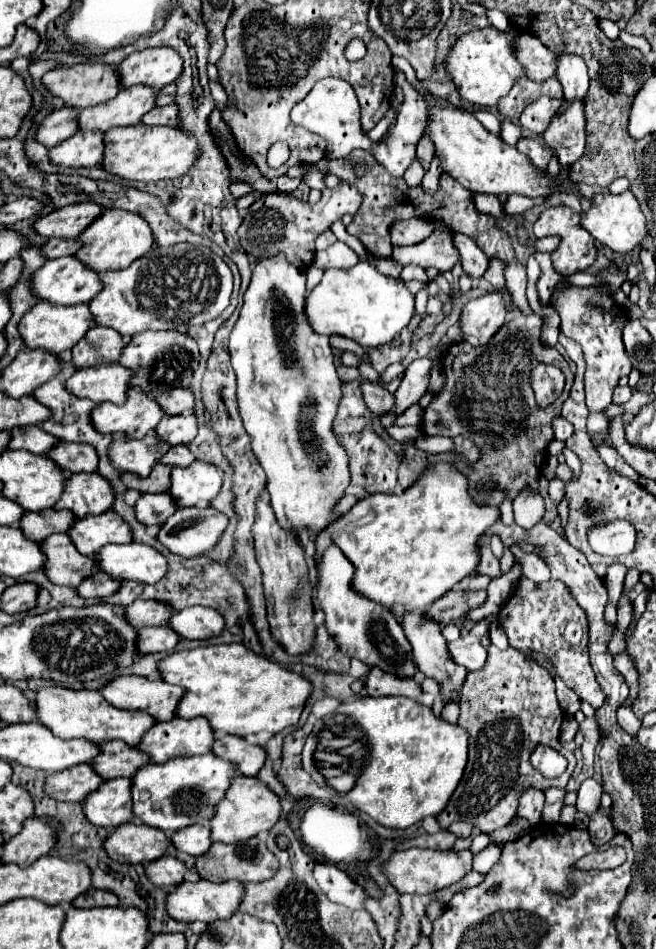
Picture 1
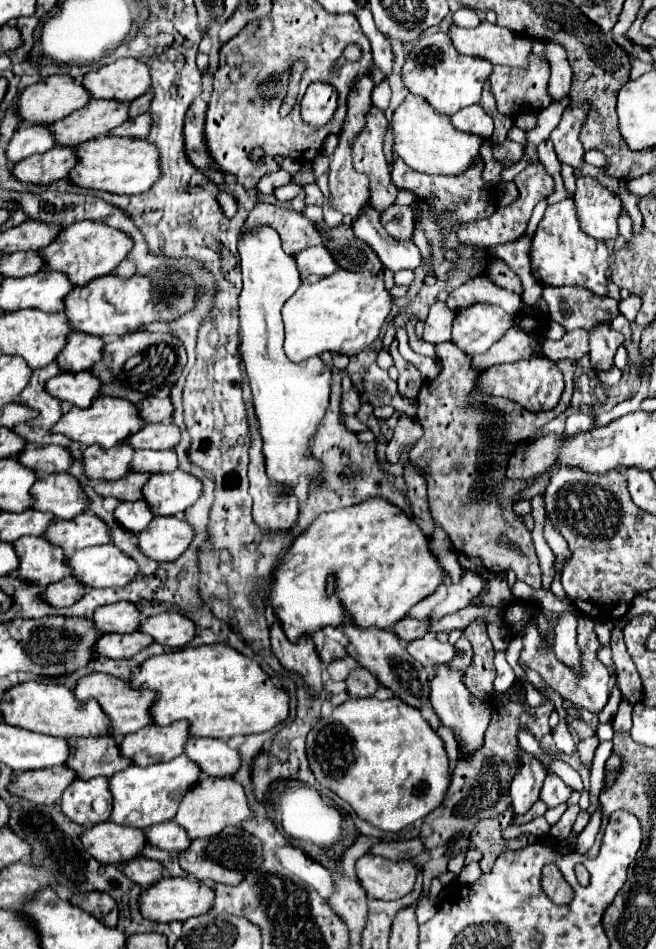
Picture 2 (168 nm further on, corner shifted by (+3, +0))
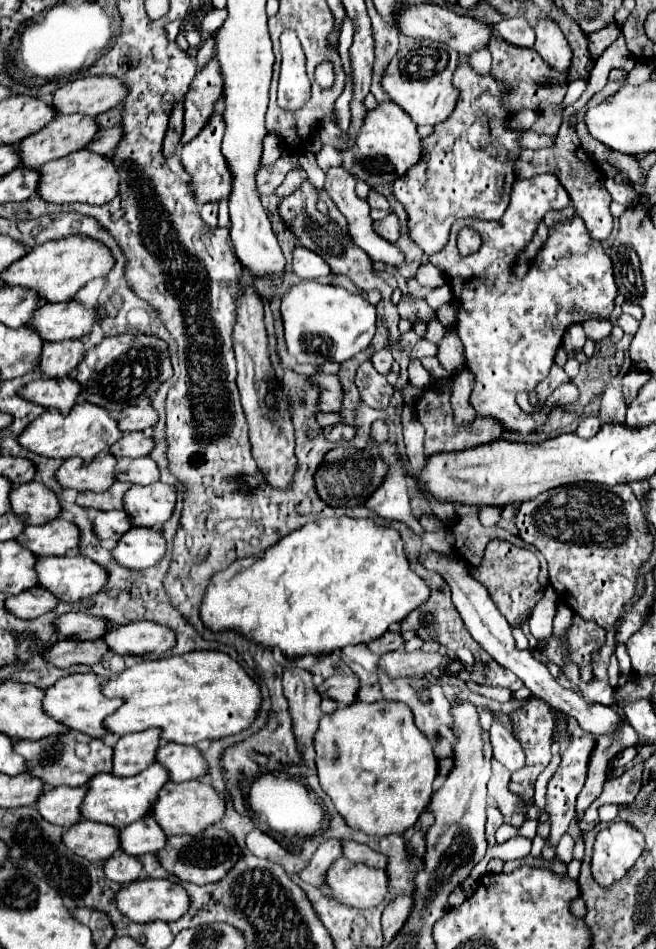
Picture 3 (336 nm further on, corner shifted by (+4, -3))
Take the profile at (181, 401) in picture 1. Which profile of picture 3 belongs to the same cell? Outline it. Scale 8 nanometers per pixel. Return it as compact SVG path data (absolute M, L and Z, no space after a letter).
M131 406L127 410L123 410L121 418L119 418L119 428L123 432L133 432L133 430L151 430L155 426L155 422L159 420L159 414L155 410L151 410L151 406Z

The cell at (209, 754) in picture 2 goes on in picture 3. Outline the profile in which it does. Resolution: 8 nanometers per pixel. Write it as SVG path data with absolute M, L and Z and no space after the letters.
M163 742L157 750L157 762L161 762L173 782L195 780L207 774L207 762L197 746L179 746L175 742Z

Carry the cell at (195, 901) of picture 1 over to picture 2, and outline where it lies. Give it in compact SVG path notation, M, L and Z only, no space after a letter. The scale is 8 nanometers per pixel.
M162 877L158 883L154 883L152 887L140 893L138 907L140 907L140 913L150 921L158 921L158 923L186 921L190 917L208 913L212 907L212 895L214 895L214 889L200 881L188 881L188 877Z

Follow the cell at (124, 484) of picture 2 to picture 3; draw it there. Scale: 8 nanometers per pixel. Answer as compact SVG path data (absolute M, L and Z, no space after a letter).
M115 482L107 492L79 492L79 506L95 508L95 510L123 510L123 496L131 488L127 482Z

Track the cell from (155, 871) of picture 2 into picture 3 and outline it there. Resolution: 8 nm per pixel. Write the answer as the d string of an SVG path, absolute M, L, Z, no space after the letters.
M117 852L115 856L111 856L109 860L103 862L103 870L105 870L105 876L109 880L113 880L113 882L117 882L121 886L129 886L131 882L139 880L143 864L139 862L137 856Z

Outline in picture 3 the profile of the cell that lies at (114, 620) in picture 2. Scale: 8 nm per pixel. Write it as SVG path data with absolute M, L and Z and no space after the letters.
M69 612L55 620L55 632L57 638L75 638L75 640L97 640L103 638L105 632L111 628L109 622L103 622L103 618L95 618L91 614L81 612Z

